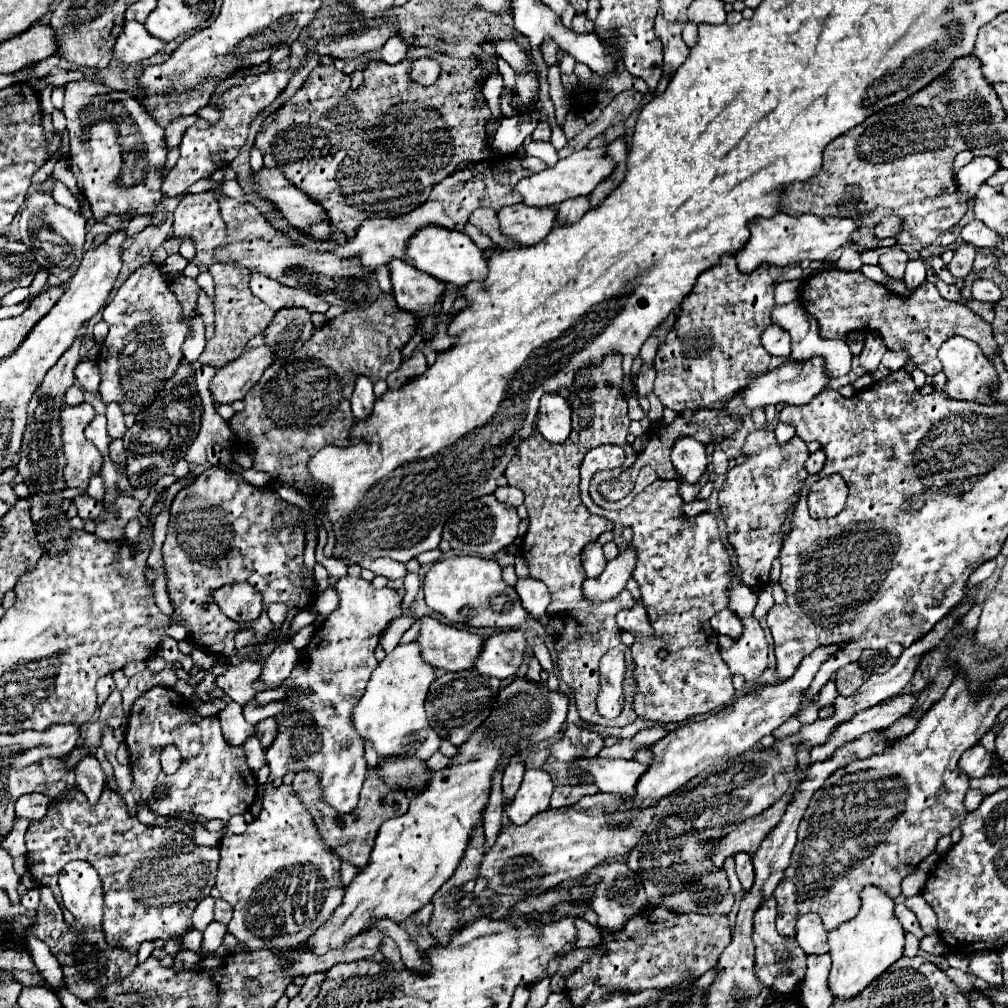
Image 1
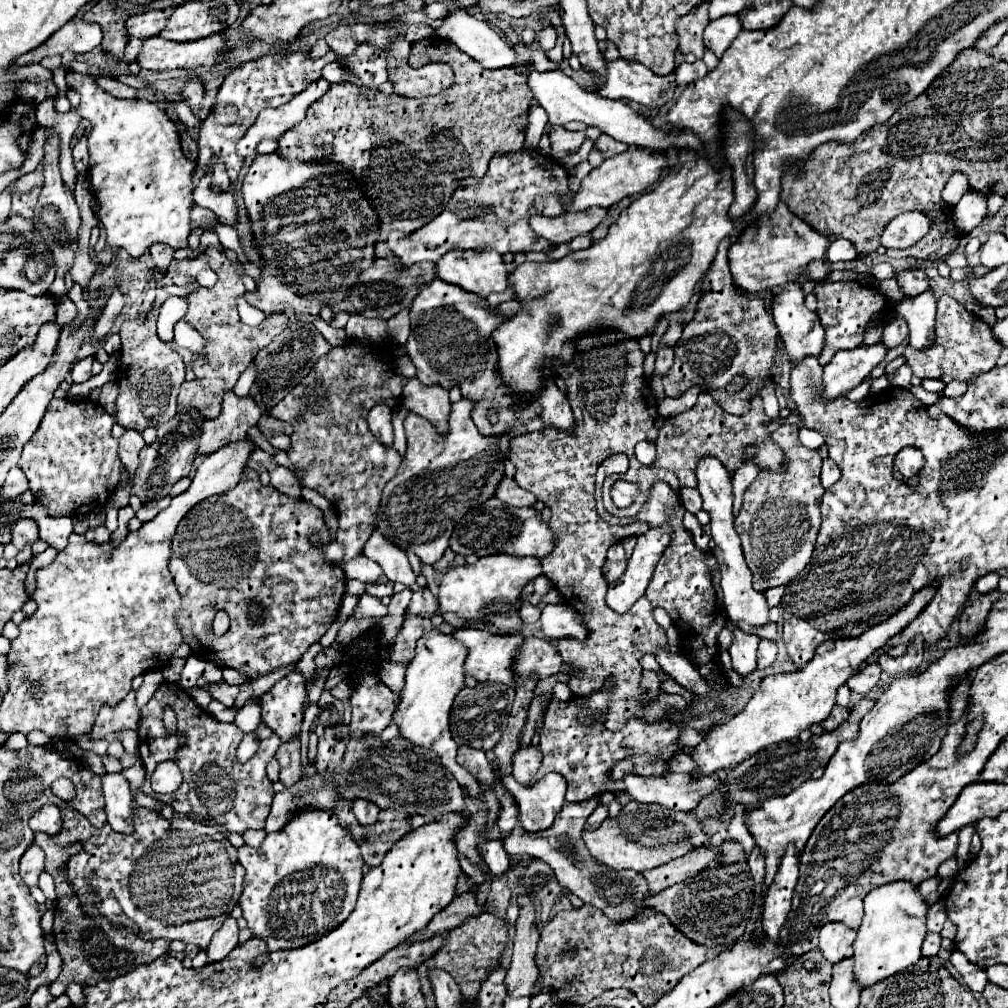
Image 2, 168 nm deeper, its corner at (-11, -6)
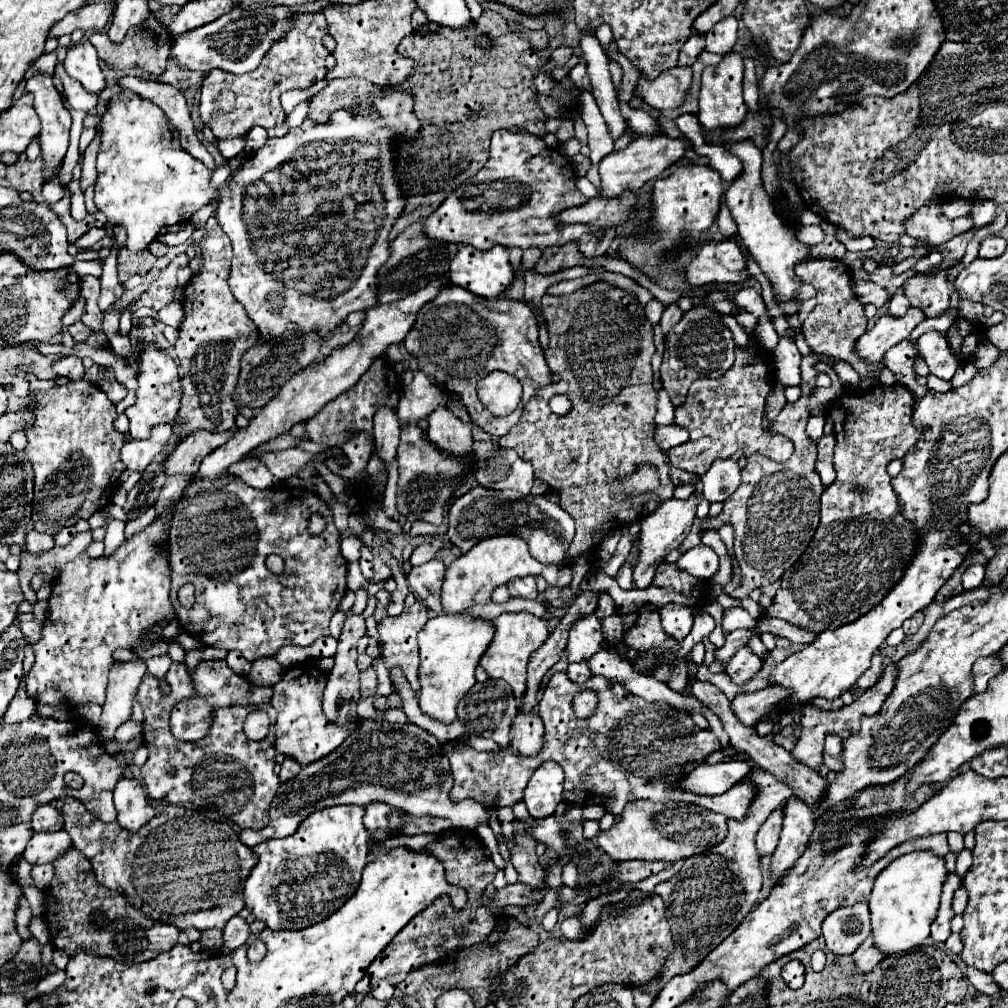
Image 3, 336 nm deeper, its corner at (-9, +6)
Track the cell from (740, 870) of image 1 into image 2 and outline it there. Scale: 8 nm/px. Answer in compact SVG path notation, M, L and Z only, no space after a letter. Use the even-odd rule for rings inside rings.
M755 846L751 856L749 856L749 868L751 868L751 876L755 882L763 882L765 878L765 856L761 854L761 848Z

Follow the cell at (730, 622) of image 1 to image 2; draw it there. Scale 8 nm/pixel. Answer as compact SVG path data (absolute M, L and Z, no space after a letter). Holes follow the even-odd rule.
M735 628L735 638L733 644L729 646L729 654L731 654L731 664L733 670L739 676L747 676L757 668L757 644L759 644L759 636L751 636L745 634L741 628Z

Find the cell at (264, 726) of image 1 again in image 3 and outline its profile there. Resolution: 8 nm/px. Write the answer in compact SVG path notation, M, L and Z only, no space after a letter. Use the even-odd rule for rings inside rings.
M285 758L285 760L283 760L283 764L281 764L281 772L279 772L281 782L285 782L285 780L289 780L289 778L297 776L297 774L299 774L299 770L301 770L301 766L299 766L297 762L293 762L293 758Z

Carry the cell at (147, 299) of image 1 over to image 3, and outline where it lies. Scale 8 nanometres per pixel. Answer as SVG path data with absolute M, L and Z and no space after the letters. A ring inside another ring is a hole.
M145 344L139 358L139 374L137 374L137 392L135 404L125 410L125 416L131 422L129 434L133 438L149 438L149 430L161 422L173 422L179 410L181 400L181 384L179 384L179 366L169 356L167 350L157 348L157 344Z

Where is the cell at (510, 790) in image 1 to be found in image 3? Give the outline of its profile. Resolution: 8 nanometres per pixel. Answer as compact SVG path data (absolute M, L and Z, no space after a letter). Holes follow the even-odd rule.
M517 714L513 718L509 746L519 756L535 756L543 748L543 722L539 714Z

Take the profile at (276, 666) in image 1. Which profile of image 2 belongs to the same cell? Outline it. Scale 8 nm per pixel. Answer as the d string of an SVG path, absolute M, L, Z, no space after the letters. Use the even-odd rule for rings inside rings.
M291 672L277 682L267 694L261 696L263 722L283 740L301 736L303 704L307 702L305 678L299 672Z

